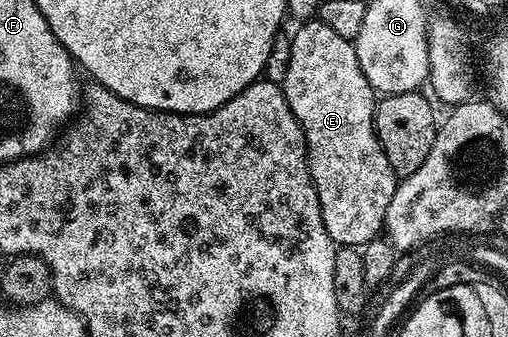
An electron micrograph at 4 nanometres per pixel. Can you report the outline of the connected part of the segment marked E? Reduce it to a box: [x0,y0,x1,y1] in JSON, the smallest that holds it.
[281,18,397,246]

